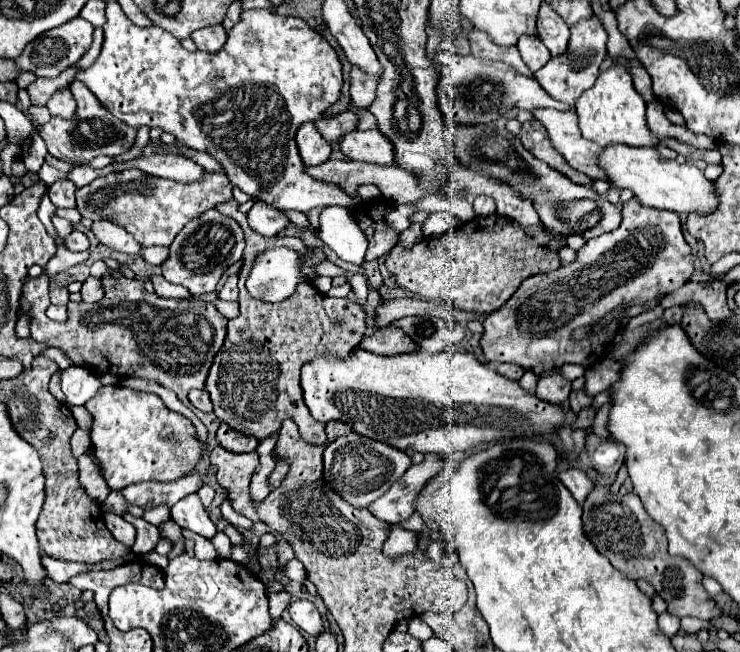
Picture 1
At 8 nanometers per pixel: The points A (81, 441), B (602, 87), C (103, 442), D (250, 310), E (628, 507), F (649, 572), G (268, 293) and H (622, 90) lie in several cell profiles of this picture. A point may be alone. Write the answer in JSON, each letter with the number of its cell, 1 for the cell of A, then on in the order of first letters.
{"A":1,"B":2,"C":3,"D":4,"E":5,"F":5,"G":6,"H":2}

